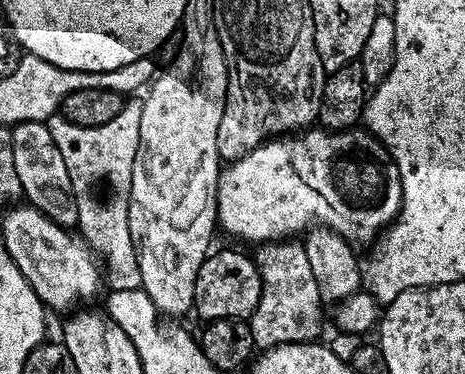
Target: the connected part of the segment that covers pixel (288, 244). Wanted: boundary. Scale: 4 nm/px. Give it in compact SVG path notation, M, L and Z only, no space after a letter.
M293 238L275 240L256 249L255 263L261 275L261 297L247 323L258 349L284 344L308 344L321 332L323 301L307 259L304 243Z

